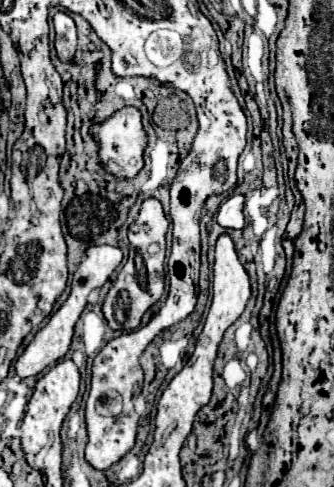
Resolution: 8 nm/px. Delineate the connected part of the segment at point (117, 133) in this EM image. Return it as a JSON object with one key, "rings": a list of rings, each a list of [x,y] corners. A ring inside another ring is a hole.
{"rings":[[[124,107],[120,109],[114,117],[110,117],[106,123],[98,125],[94,129],[94,133],[100,139],[100,157],[104,161],[104,167],[112,173],[112,175],[122,175],[132,179],[136,177],[142,167],[144,167],[144,151],[146,151],[146,143],[148,143],[148,135],[144,131],[142,125],[142,113],[136,107]]]}

